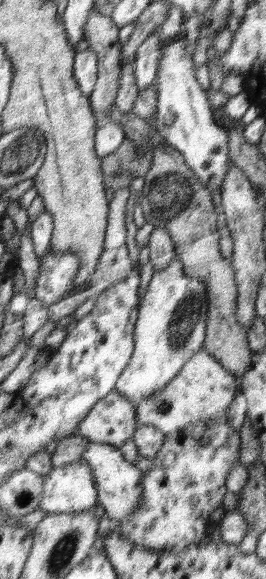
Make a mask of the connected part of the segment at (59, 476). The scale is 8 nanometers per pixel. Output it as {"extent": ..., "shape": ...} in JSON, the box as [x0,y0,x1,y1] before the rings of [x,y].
{"extent":[39,461,97,514],"shape":[[[75,461],[52,469],[49,476],[45,476],[39,508],[43,508],[49,514],[88,511],[88,509],[97,508],[97,498],[97,488],[90,466],[81,463],[81,461]]]}

